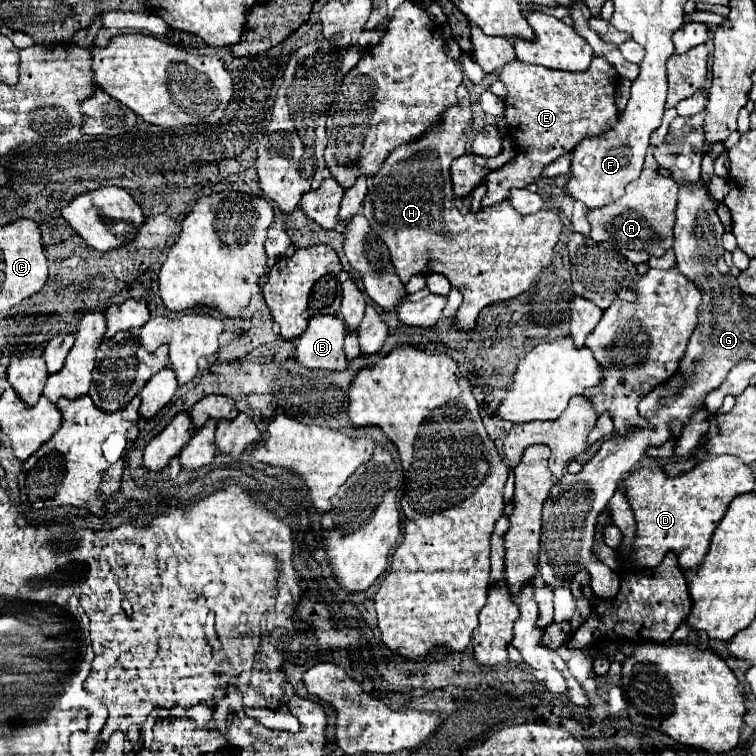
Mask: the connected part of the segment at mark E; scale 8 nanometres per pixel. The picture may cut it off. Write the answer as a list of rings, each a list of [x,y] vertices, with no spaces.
[[[594,57],[590,69],[584,73],[552,71],[540,65],[512,61],[504,65],[498,77],[508,87],[508,135],[516,141],[518,155],[486,177],[488,189],[482,207],[492,207],[498,201],[504,201],[512,189],[528,187],[540,177],[540,171],[546,165],[570,153],[580,139],[586,135],[598,135],[618,121],[614,95],[620,79],[606,59]]]

